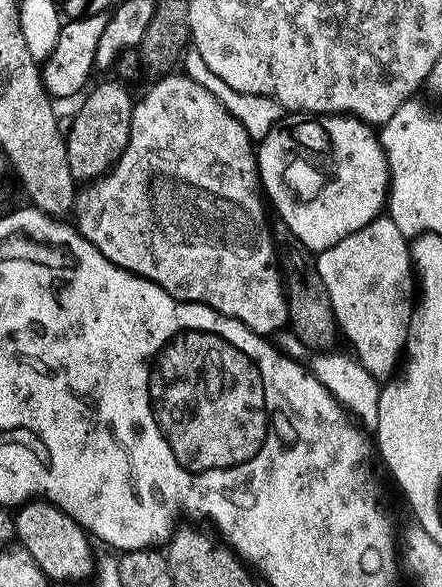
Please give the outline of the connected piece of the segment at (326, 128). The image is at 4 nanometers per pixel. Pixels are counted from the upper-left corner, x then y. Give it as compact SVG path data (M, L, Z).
M309 114L298 124L271 129L256 145L257 174L272 211L281 215L294 241L316 254L382 215L389 195L389 163L381 141L365 121L348 114Z

